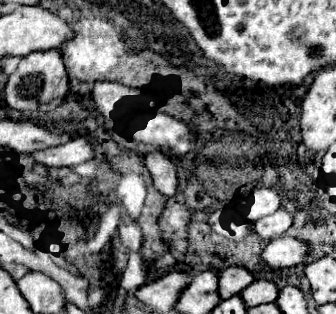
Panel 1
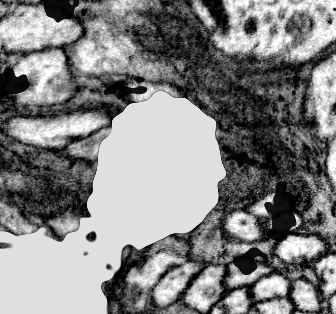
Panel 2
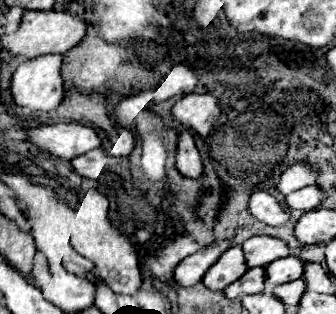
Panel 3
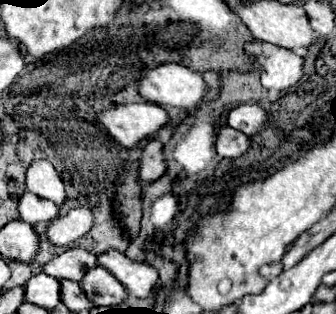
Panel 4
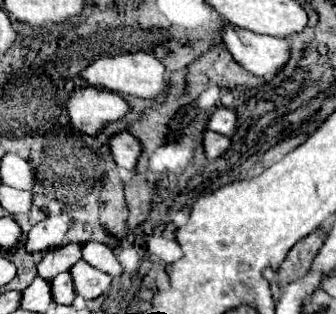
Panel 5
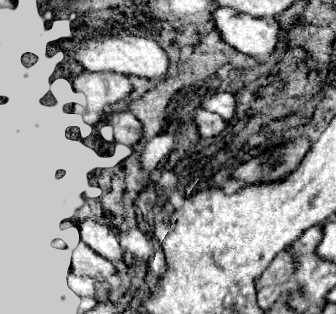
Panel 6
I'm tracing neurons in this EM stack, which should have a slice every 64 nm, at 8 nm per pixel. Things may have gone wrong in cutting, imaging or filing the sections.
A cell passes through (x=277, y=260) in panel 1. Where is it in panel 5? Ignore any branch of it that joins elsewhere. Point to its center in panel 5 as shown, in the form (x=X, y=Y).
(x=5, y=233)

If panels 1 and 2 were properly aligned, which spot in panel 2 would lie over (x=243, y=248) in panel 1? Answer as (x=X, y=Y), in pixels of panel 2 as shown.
(x=242, y=246)

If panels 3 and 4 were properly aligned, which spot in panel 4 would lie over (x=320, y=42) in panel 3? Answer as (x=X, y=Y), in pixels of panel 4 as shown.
(x=30, y=58)

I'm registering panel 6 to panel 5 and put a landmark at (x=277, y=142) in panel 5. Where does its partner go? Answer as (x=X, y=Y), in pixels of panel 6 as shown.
(x=270, y=158)

